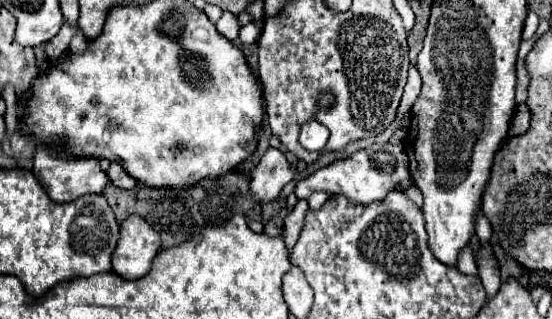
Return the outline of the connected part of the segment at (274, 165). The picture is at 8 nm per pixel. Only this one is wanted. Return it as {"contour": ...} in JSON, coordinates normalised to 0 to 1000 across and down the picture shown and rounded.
{"contour":[[[484,464],[462,533],[455,539],[451,589],[462,627],[495,633],[505,621],[513,583],[531,564],[531,533],[505,464]]]}

